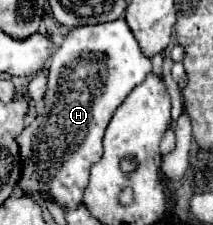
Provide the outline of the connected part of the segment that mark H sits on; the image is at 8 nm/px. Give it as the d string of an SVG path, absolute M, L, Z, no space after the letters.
M117 19L117 21L111 21L111 23L99 23L99 25L83 25L83 27L71 29L67 33L63 45L49 59L49 71L47 71L49 81L47 81L47 93L43 97L43 111L33 119L33 123L29 123L21 131L21 135L17 135L17 145L19 145L19 153L21 153L21 177L17 181L17 189L23 195L39 195L43 201L55 201L63 209L75 209L75 207L83 205L83 193L85 193L87 183L89 183L89 169L91 169L91 165L95 165L101 159L101 141L103 141L103 133L105 133L107 125L109 125L115 109L125 101L125 97L133 91L133 87L137 87L149 73L151 73L151 59L141 53L139 43L135 41L135 37L133 37L125 19Z

